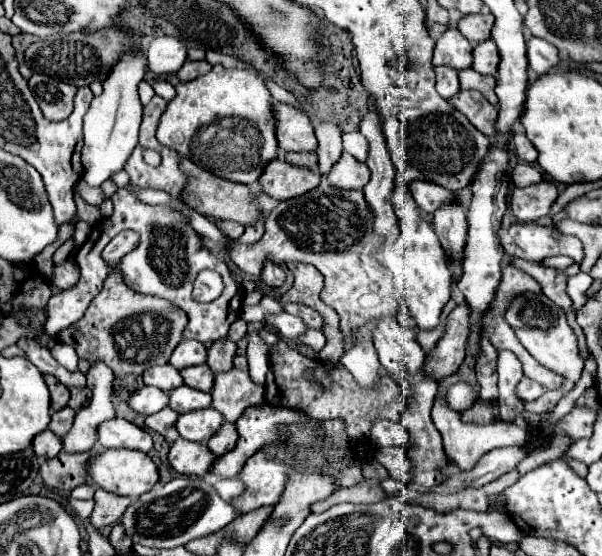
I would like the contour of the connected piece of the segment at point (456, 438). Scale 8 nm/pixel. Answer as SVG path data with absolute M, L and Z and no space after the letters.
M444 395L436 397L434 401L434 409L432 409L432 421L436 425L436 429L440 431L442 435L442 443L444 443L444 451L446 451L446 457L448 461L458 467L460 473L468 473L476 467L478 459L488 453L490 449L496 449L496 447L504 447L504 445L516 445L516 443L526 443L528 441L528 433L522 431L520 427L506 427L506 431L502 431L502 427L496 427L496 425L510 425L512 421L504 421L504 423L492 423L492 425L476 425L476 423L462 423L460 421L460 411L452 411L448 405L446 405L446 399Z

